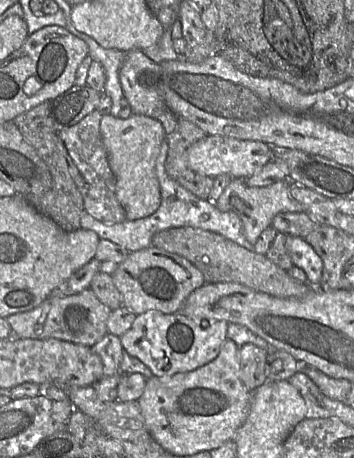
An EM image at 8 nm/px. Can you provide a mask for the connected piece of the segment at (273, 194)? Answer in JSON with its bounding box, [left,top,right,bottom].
[215,178,303,245]

